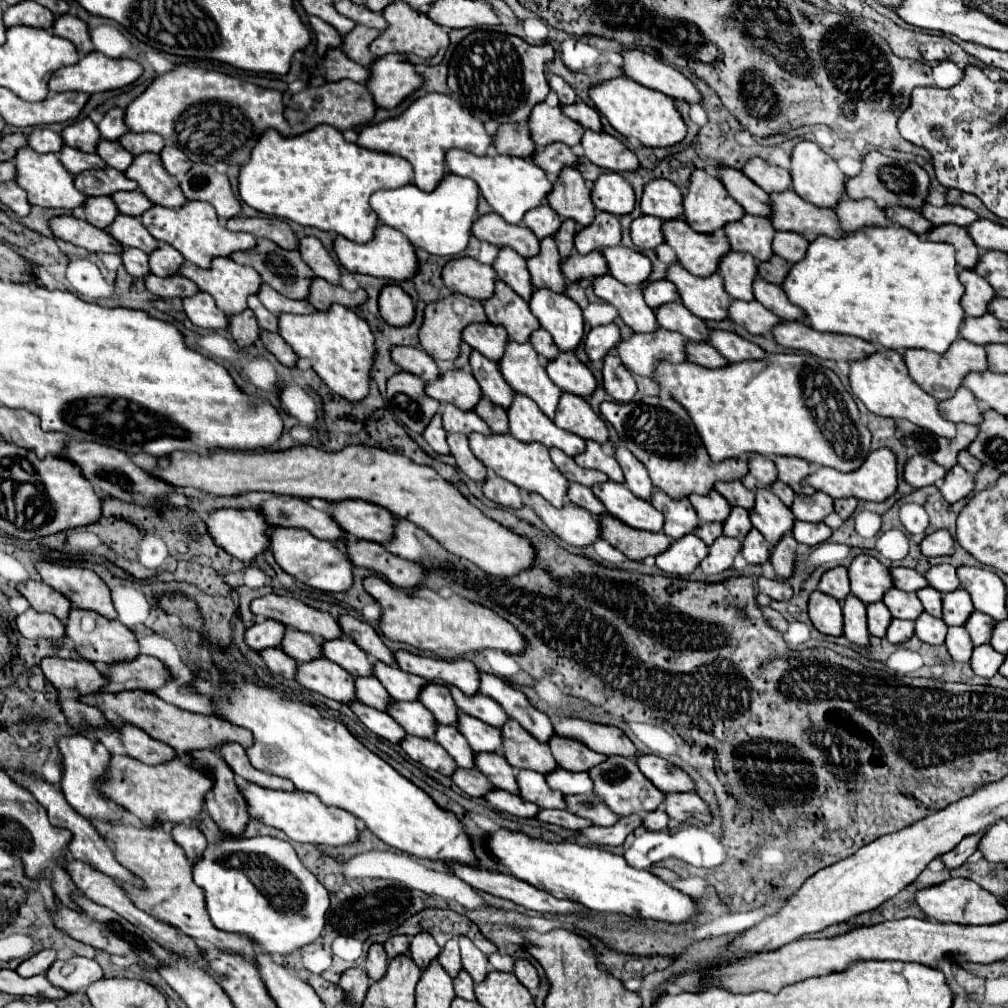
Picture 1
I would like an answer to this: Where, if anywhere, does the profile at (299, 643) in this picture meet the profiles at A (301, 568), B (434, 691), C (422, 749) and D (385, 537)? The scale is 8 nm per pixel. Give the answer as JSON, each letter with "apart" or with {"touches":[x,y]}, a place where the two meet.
{"A":"apart","B":"apart","C":"apart","D":"apart"}

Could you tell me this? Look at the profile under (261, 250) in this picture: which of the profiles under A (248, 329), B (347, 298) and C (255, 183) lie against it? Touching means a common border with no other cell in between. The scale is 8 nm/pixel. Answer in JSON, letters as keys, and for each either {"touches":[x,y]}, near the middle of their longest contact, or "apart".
{"A":"apart","B":{"touches":[309,287]},"C":"apart"}

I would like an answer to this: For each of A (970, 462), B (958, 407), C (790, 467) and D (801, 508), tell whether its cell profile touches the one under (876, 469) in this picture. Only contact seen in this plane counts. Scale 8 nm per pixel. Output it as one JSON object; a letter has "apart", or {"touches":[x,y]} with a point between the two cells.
{"A":"apart","B":"apart","C":{"touches":[805,477]},"D":{"touches":[826,493]}}

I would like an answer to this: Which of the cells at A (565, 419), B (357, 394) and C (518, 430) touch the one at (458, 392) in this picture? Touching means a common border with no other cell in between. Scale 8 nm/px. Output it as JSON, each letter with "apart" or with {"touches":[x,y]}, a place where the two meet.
{"A":"apart","B":"apart","C":"apart"}

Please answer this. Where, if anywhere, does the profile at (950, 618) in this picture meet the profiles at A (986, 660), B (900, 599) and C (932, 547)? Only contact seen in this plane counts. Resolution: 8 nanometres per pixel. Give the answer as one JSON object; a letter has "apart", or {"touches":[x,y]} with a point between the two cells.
{"A":"apart","B":"apart","C":"apart"}

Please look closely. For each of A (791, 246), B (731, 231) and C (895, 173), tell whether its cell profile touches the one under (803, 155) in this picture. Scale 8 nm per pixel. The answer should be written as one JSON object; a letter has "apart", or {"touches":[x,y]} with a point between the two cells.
{"A":"apart","B":"apart","C":{"touches":[844,187]}}

